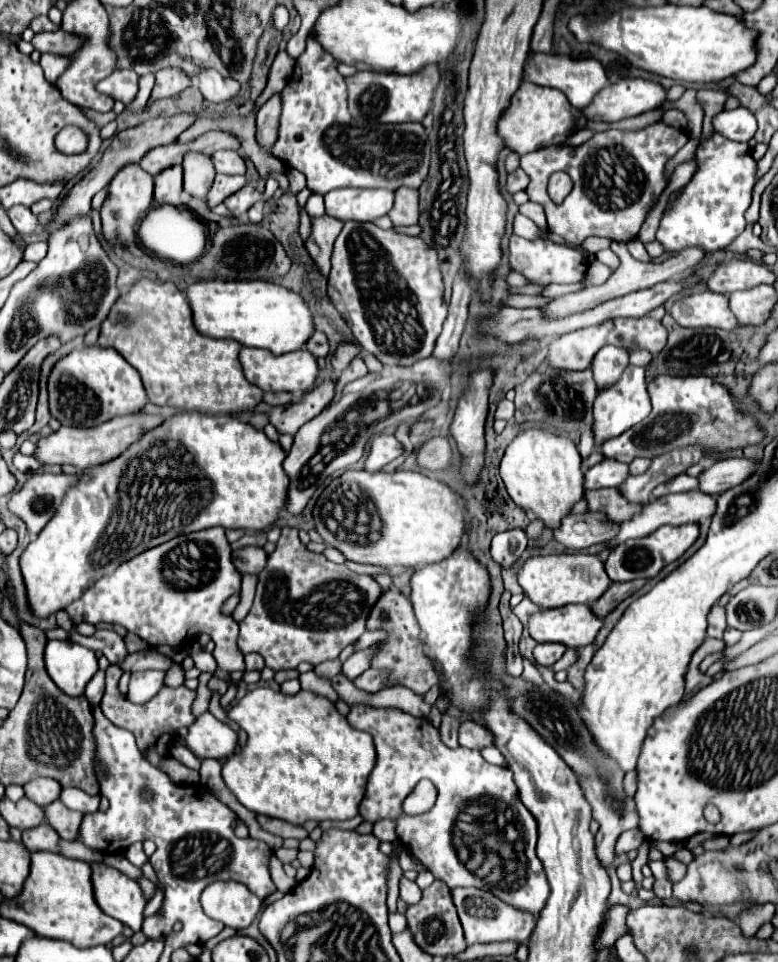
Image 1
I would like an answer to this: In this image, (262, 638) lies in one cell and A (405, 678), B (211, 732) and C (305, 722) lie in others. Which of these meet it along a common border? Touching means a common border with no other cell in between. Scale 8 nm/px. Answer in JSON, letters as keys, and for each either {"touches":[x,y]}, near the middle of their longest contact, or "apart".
{"A":{"touches":[371,609]},"B":"apart","C":"apart"}

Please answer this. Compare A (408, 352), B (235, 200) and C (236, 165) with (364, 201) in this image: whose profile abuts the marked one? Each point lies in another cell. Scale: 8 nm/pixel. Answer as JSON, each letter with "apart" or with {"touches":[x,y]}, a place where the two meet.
{"A":{"touches":[358,221]},"B":"apart","C":"apart"}

